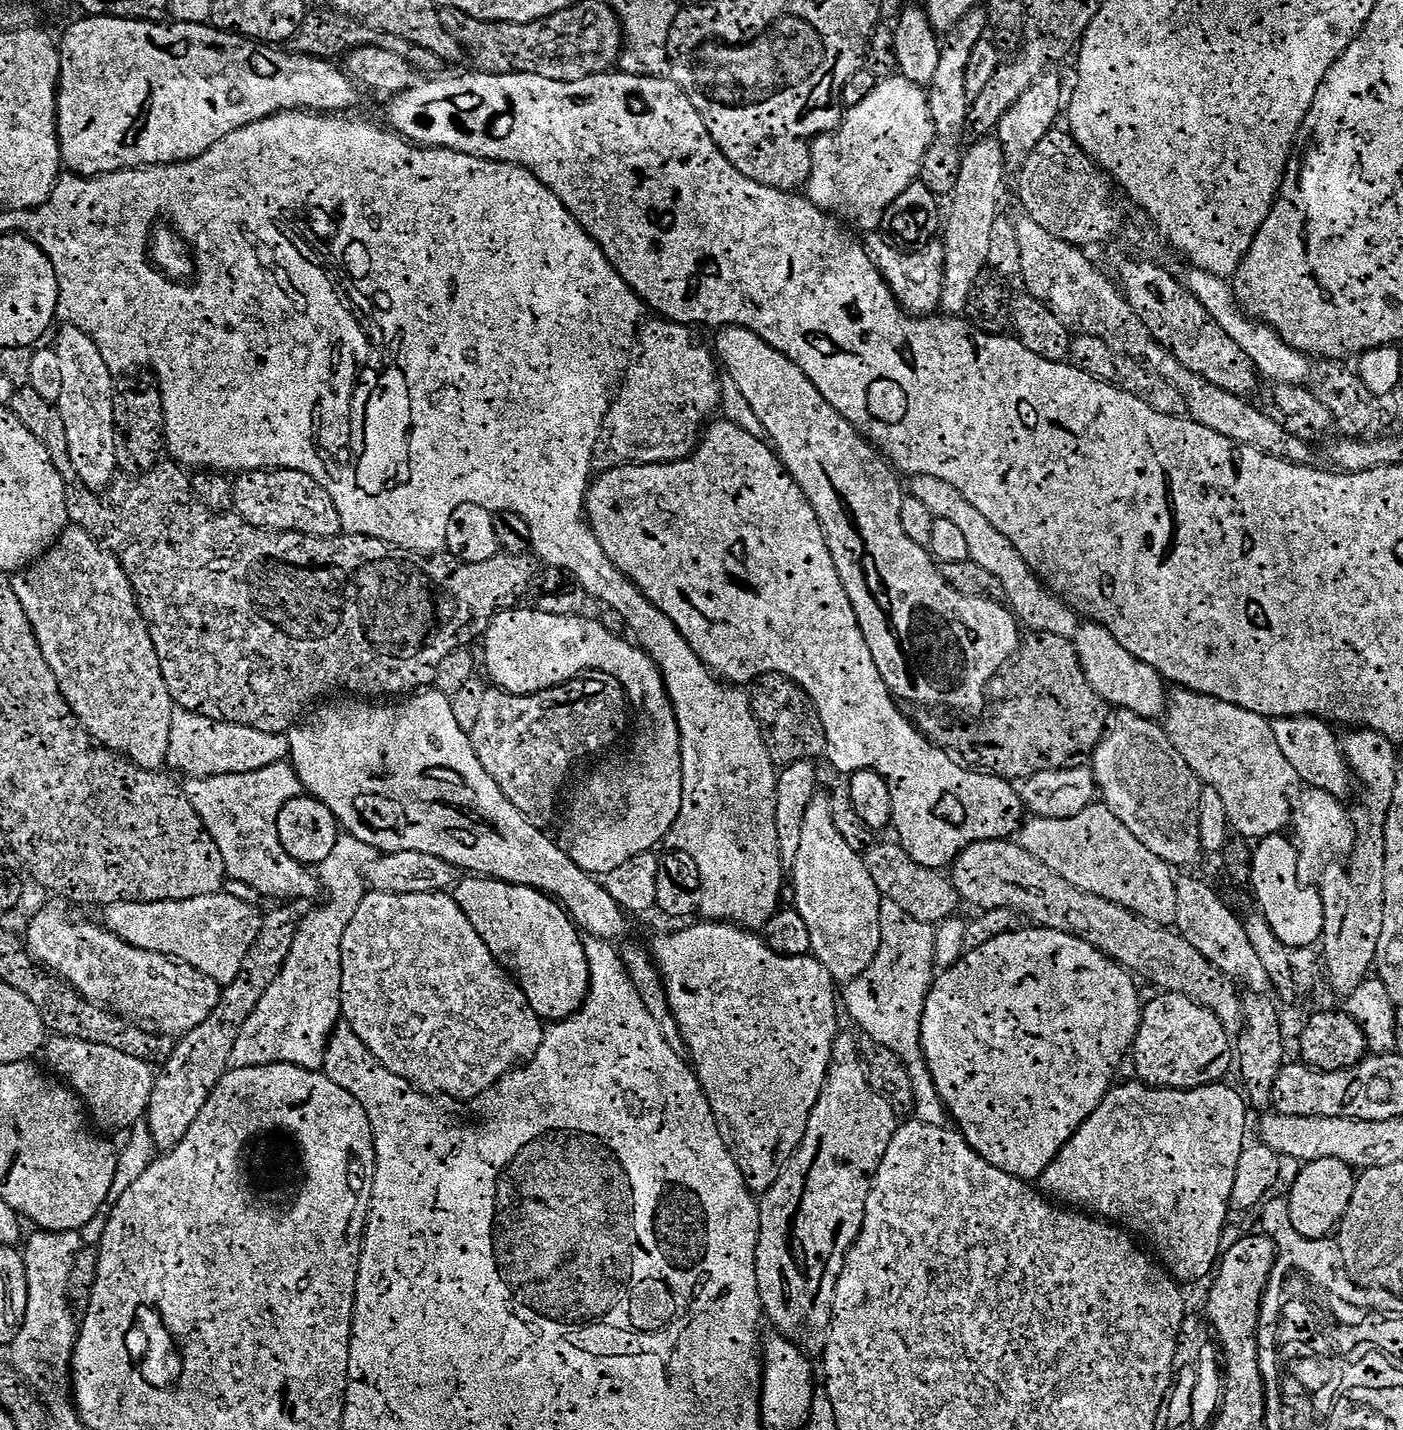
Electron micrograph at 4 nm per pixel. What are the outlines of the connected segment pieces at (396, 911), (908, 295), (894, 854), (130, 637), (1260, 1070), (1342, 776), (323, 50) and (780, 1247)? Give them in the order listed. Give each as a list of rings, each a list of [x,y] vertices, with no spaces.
[[[369,891],[362,898],[358,906],[358,914],[346,926],[346,934],[342,938],[342,994],[340,995],[340,1010],[343,1019],[352,1028],[362,1042],[398,1078],[406,1078],[413,1088],[429,1094],[439,1094],[444,1098],[454,1100],[472,1100],[478,1094],[490,1090],[500,1079],[511,1072],[513,1068],[523,1065],[532,1059],[538,1046],[542,1046],[545,1021],[538,1014],[534,1014],[534,1006],[526,1002],[526,994],[518,987],[516,981],[508,975],[502,965],[496,961],[494,954],[478,938],[478,930],[470,926],[470,918],[462,914],[458,902],[448,892],[434,894],[386,894],[385,892]]]
[[[872,234],[867,237],[866,247],[874,266],[900,301],[900,307],[914,316],[929,316],[940,308],[944,285],[944,246],[933,242],[923,252],[911,254],[901,250],[887,235]]]
[[[873,843],[872,847],[863,853],[866,866],[870,870],[870,878],[874,878],[874,886],[878,886],[881,897],[902,906],[910,918],[918,918],[918,922],[926,922],[939,926],[946,920],[951,920],[962,908],[958,890],[952,885],[951,879],[943,871],[918,866],[910,854],[901,848],[899,843]]]
[[[69,526],[64,529],[50,551],[44,553],[41,560],[31,564],[29,568],[15,573],[11,577],[11,582],[14,586],[14,594],[18,594],[18,602],[22,602],[22,610],[26,610],[26,618],[30,618],[30,626],[38,638],[38,646],[42,650],[50,670],[54,670],[54,678],[58,678],[58,686],[62,690],[66,702],[71,704],[74,714],[80,719],[80,725],[89,732],[100,747],[117,752],[119,756],[128,757],[140,768],[145,768],[147,772],[161,771],[165,767],[167,751],[170,747],[170,728],[174,705],[170,690],[166,686],[166,678],[162,678],[162,666],[158,662],[158,654],[154,650],[154,638],[150,634],[148,623],[144,621],[144,616],[140,613],[140,606],[136,602],[132,583],[128,581],[128,575],[125,574],[119,559],[86,530]]]
[[[1248,994],[1243,997],[1244,1029],[1236,1038],[1238,1055],[1238,1072],[1242,1074],[1246,1086],[1246,1098],[1249,1105],[1256,1111],[1267,1111],[1272,1105],[1273,1086],[1279,1072],[1286,1062],[1284,1057],[1284,1028],[1280,1025],[1280,1016],[1274,1005],[1264,994]]]
[[[1283,716],[1272,720],[1274,738],[1286,754],[1286,762],[1294,766],[1297,781],[1307,787],[1326,790],[1335,796],[1347,797],[1347,792],[1354,788],[1354,773],[1344,756],[1341,737],[1332,733],[1333,725],[1318,716]]]
[[[331,10],[324,12],[313,11],[304,19],[304,22],[298,34],[290,41],[291,51],[300,53],[301,56],[313,56],[319,60],[331,60],[333,62],[347,57],[349,52],[359,48],[378,47],[382,50],[390,50],[394,54],[402,54],[417,70],[424,74],[436,74],[439,68],[442,68],[442,62],[438,54],[431,50],[424,50],[422,46],[414,46],[406,42],[406,38],[394,38],[394,34],[382,34],[378,30],[370,30],[370,26],[358,23],[354,18],[346,18],[342,14]]]
[[[841,1031],[836,1037],[832,1047],[832,1065],[828,1067],[828,1077],[824,1083],[822,1094],[814,1106],[814,1110],[808,1119],[806,1134],[800,1145],[796,1147],[796,1153],[792,1159],[784,1165],[780,1172],[778,1182],[770,1186],[768,1192],[763,1193],[760,1205],[760,1241],[756,1247],[756,1273],[758,1274],[758,1290],[760,1291],[760,1304],[764,1308],[764,1315],[767,1323],[772,1323],[777,1333],[791,1340],[801,1352],[809,1354],[823,1353],[824,1347],[828,1344],[828,1331],[832,1328],[832,1303],[836,1297],[838,1278],[844,1269],[844,1261],[848,1259],[848,1251],[852,1249],[856,1239],[860,1237],[860,1231],[864,1225],[864,1207],[866,1198],[872,1189],[872,1182],[876,1179],[876,1171],[886,1154],[886,1146],[890,1146],[890,1138],[894,1138],[898,1127],[896,1112],[892,1109],[889,1097],[883,1092],[869,1091],[866,1083],[866,1070],[862,1059],[862,1044],[859,1044],[850,1033]]]

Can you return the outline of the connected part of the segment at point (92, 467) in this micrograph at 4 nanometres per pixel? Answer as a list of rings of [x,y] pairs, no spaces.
[[[65,323],[63,327],[56,336],[54,349],[63,365],[63,389],[58,407],[66,424],[66,442],[70,442],[70,462],[74,462],[74,470],[78,470],[78,478],[82,478],[86,486],[104,490],[118,476],[114,426],[117,381],[91,336],[73,324]]]

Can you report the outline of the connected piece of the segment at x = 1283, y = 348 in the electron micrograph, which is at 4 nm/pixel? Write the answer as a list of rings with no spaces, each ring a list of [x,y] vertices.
[[[1189,267],[1187,271],[1188,273],[1183,273],[1182,276],[1185,288],[1189,288],[1198,298],[1198,302],[1206,306],[1210,318],[1214,318],[1214,322],[1218,322],[1218,326],[1222,326],[1222,330],[1226,330],[1226,334],[1230,334],[1230,338],[1234,338],[1234,342],[1238,342],[1238,346],[1246,350],[1250,362],[1254,362],[1257,373],[1261,377],[1272,380],[1271,382],[1275,385],[1299,384],[1304,386],[1309,383],[1313,370],[1309,357],[1303,352],[1288,347],[1287,342],[1274,329],[1258,326],[1257,321],[1240,307],[1240,302],[1235,292],[1232,291],[1232,285],[1225,277],[1216,276],[1201,268]]]

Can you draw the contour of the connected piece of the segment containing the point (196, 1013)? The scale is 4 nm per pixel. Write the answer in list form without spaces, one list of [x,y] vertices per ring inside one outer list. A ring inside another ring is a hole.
[[[48,904],[32,920],[28,928],[26,943],[35,963],[43,966],[49,973],[72,985],[92,1004],[101,1004],[108,1011],[124,1016],[134,1024],[139,1024],[161,1036],[179,1038],[202,1026],[220,1001],[222,985],[214,982],[202,970],[194,970],[194,966],[182,964],[171,956],[160,956],[150,950],[138,950],[138,946],[130,946],[122,938],[108,931],[103,923],[91,924],[88,920],[72,920],[72,916],[63,908],[65,905]]]

